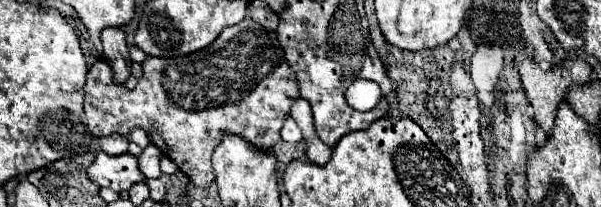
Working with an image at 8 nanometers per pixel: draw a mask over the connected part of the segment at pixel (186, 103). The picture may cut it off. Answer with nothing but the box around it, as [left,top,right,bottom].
[84,18,300,188]

